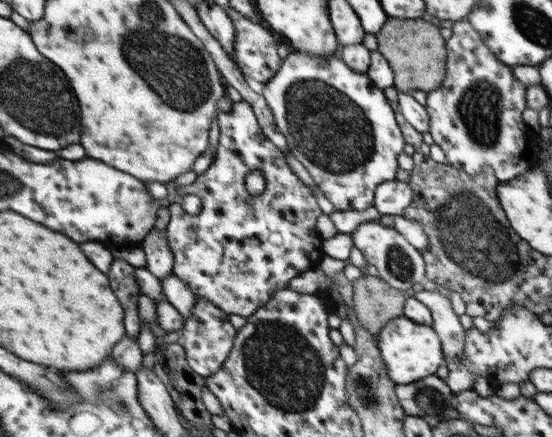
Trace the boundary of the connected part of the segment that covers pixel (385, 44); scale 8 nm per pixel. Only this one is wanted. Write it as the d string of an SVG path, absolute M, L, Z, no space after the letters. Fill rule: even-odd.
M427 16L417 19L389 18L383 25L381 32L376 34L379 43L378 51L383 54L393 69L395 75L394 88L398 89L399 93L407 93L411 89L430 92L443 83L443 77L445 77L445 41L443 41L439 29L440 27L437 25L427 23Z

